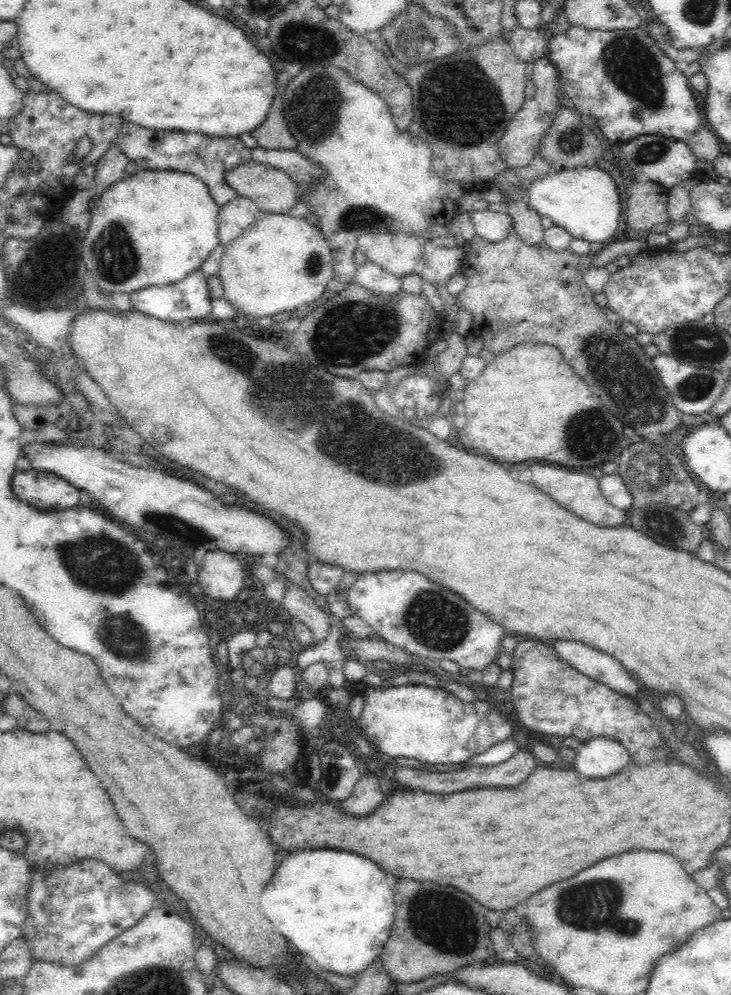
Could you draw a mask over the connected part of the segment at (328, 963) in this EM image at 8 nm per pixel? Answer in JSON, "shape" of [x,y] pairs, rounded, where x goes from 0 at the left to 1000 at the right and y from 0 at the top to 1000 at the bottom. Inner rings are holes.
{"shape":[[[431,852],[402,855],[378,871],[376,880],[372,880],[358,898],[358,915],[375,933],[391,941],[394,949],[430,965],[424,967],[428,972],[438,971],[443,976],[465,979],[471,983],[498,977],[514,965],[514,961],[521,963],[540,927],[542,909],[539,894],[528,886],[528,878],[514,866],[484,856]]]}

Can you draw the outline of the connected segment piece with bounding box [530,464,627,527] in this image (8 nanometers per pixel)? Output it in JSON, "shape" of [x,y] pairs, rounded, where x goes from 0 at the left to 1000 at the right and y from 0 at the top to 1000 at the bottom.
{"shape":[[[728,466],[725,474],[733,490],[747,494],[755,503],[761,503],[767,510],[785,516],[791,521],[822,530],[848,529],[858,525],[858,515],[840,511],[832,506],[821,494],[818,481],[807,476],[767,468],[750,468],[750,466]]]}

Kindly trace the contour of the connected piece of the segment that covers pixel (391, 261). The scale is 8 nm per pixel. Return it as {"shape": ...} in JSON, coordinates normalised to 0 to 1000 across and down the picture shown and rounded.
{"shape":[[[503,234],[488,239],[488,251],[503,263],[550,279],[575,270],[587,244],[583,238],[555,234]]]}

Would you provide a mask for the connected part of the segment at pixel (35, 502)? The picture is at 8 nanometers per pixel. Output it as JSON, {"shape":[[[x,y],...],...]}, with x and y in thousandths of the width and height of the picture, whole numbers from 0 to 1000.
{"shape":[[[22,472],[16,490],[27,504],[57,514],[83,514],[109,505],[109,491],[71,474]]]}

